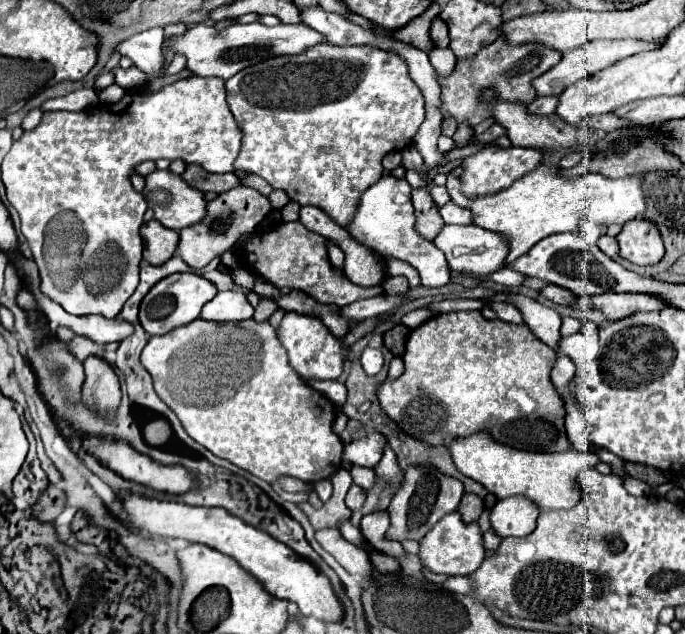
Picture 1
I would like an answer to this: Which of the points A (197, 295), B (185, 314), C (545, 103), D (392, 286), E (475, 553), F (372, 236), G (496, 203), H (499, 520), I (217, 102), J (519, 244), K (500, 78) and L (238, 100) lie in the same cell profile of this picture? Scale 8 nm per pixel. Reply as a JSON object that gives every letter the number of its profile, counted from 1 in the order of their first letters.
{"A":1,"B":1,"C":2,"D":3,"E":4,"F":5,"G":6,"H":7,"I":8,"J":6,"K":9,"L":10}

